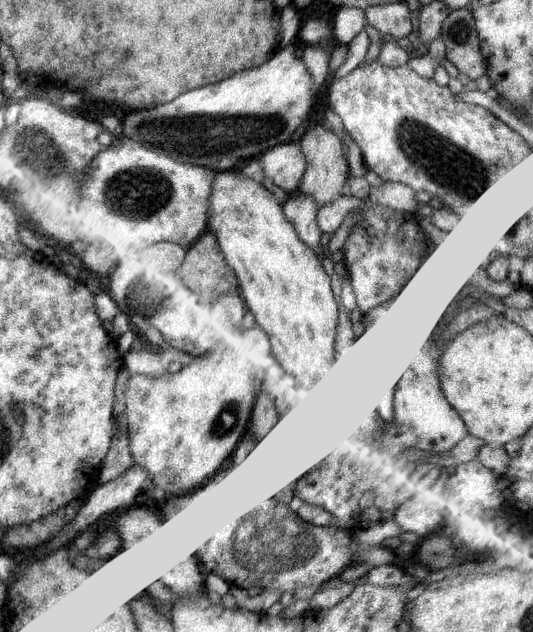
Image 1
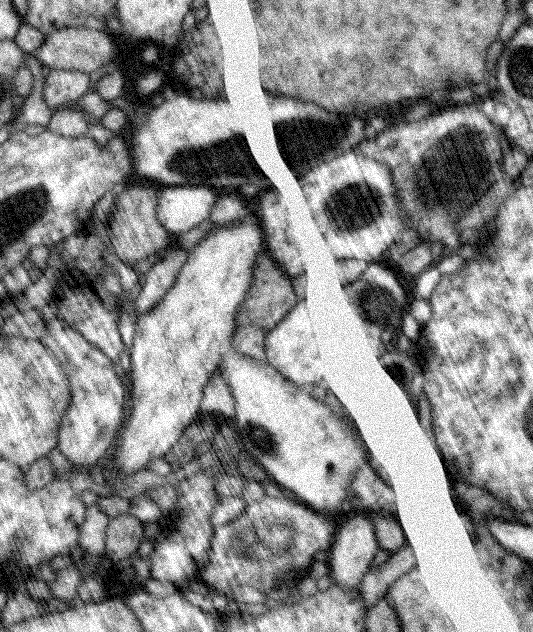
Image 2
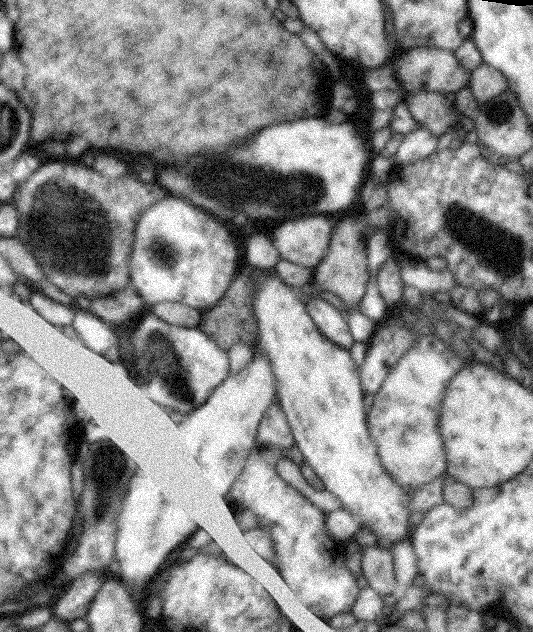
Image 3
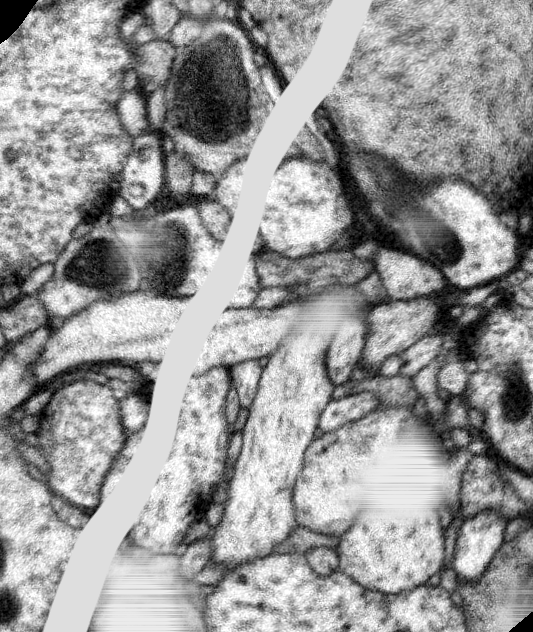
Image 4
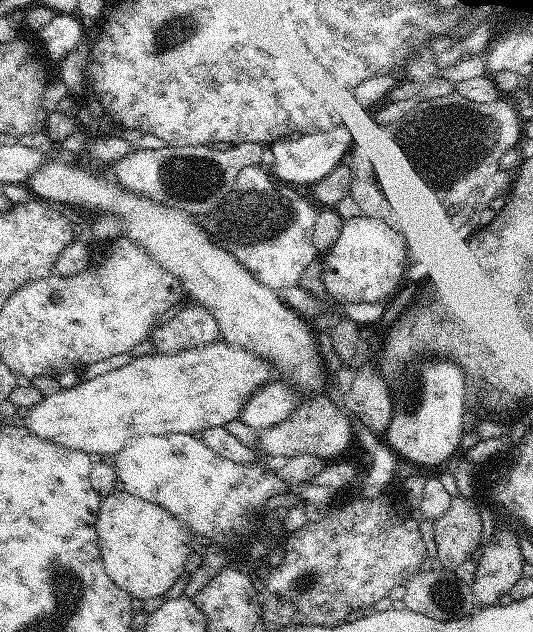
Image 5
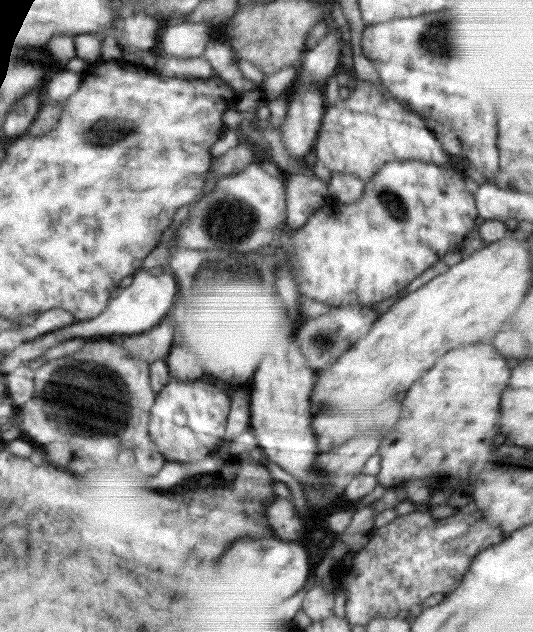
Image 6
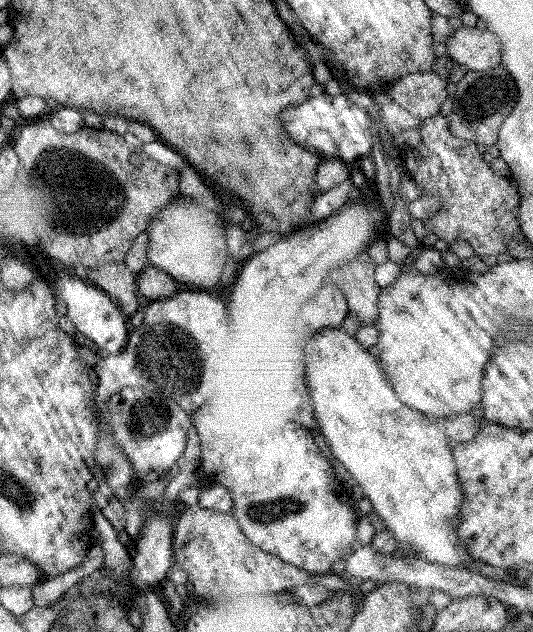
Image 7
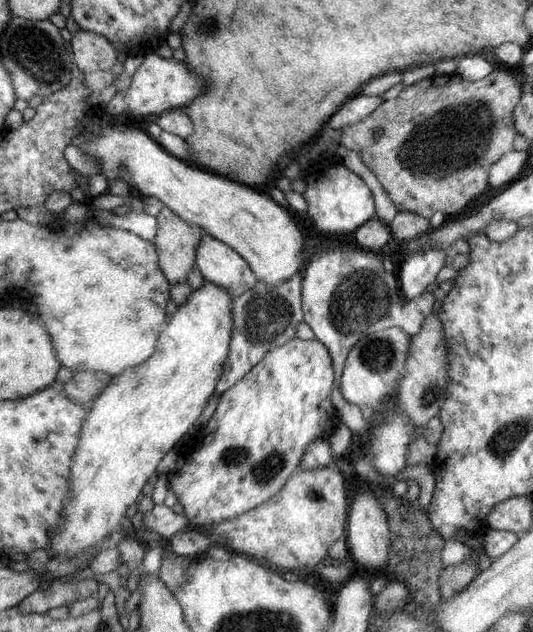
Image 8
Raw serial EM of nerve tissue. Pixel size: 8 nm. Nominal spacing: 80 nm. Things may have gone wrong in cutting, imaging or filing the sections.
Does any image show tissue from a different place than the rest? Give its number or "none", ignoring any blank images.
none

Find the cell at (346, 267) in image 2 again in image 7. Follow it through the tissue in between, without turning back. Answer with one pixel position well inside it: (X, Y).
(155, 284)

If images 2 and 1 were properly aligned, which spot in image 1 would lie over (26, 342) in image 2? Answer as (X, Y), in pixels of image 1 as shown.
(479, 331)

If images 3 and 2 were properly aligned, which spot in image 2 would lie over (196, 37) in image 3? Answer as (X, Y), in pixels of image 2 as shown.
(322, 3)

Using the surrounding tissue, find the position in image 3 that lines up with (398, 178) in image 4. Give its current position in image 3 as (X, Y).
(233, 172)

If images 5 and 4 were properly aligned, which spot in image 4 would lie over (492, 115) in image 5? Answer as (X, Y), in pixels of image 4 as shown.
(215, 37)

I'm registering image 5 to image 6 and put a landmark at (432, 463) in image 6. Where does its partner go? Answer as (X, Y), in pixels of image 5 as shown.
(241, 510)

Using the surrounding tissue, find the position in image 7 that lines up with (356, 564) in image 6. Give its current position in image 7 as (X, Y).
(412, 168)

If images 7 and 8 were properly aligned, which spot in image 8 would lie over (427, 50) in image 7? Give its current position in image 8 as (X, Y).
(87, 3)

